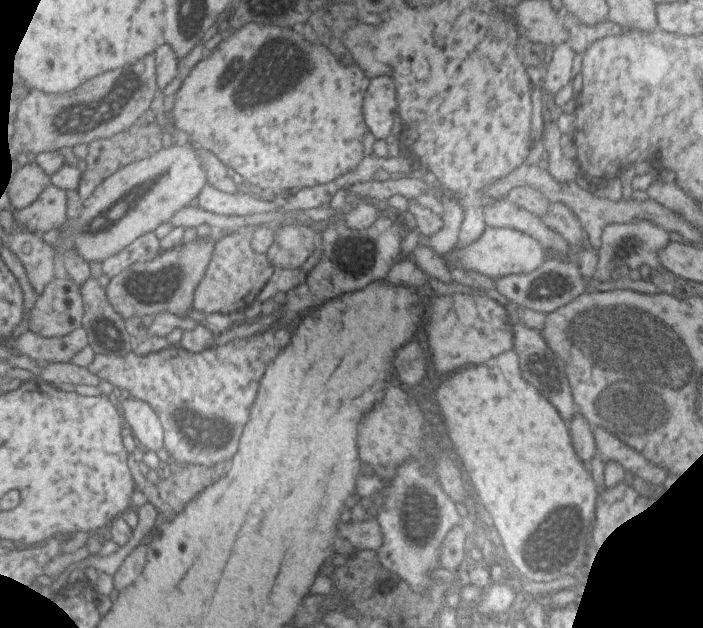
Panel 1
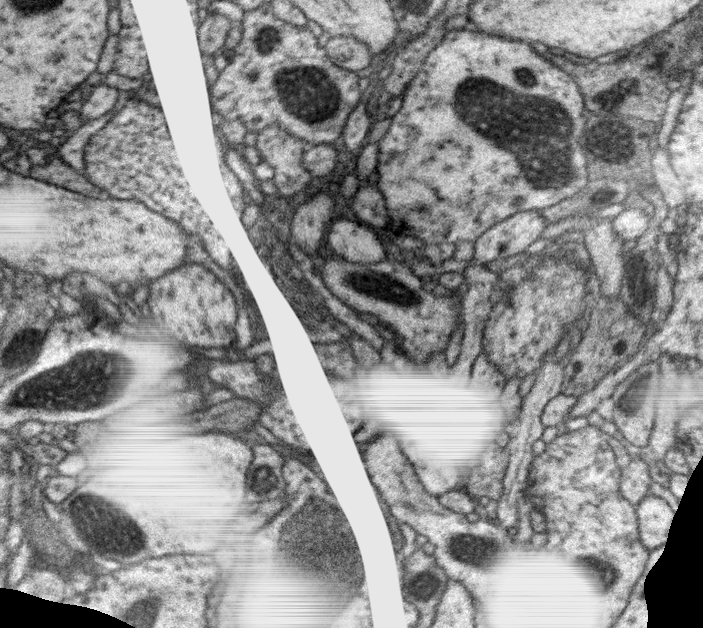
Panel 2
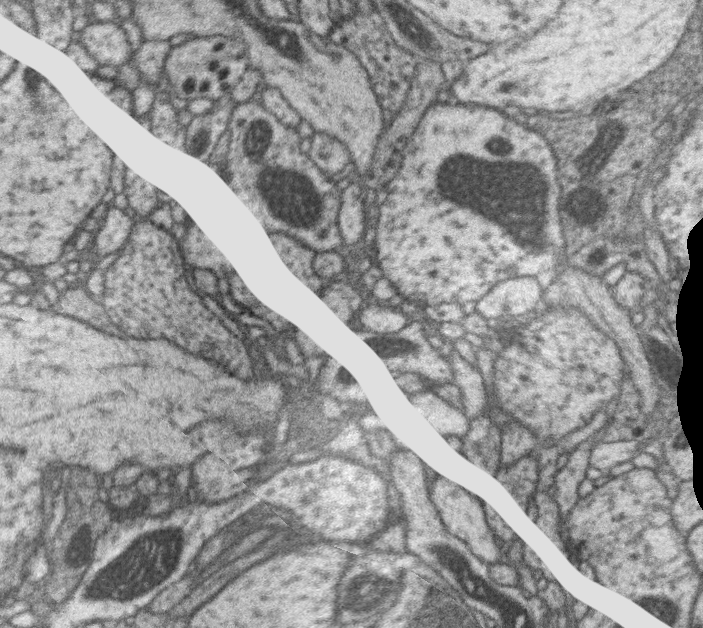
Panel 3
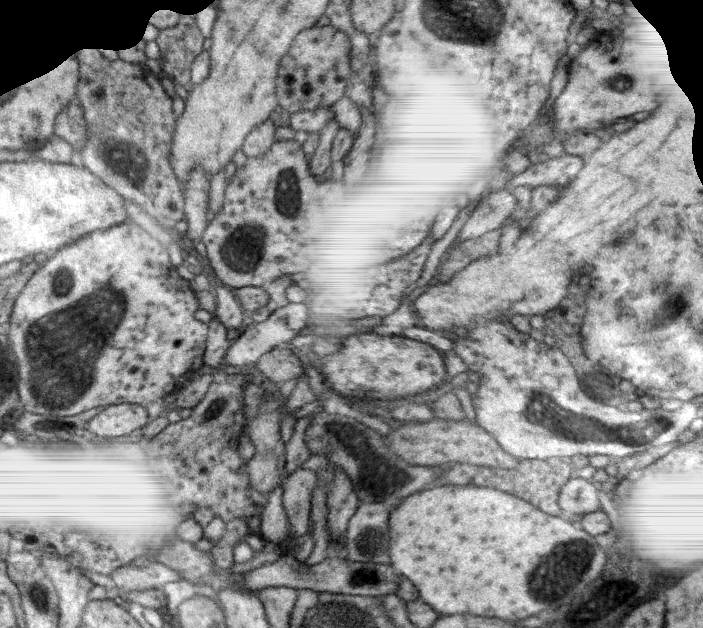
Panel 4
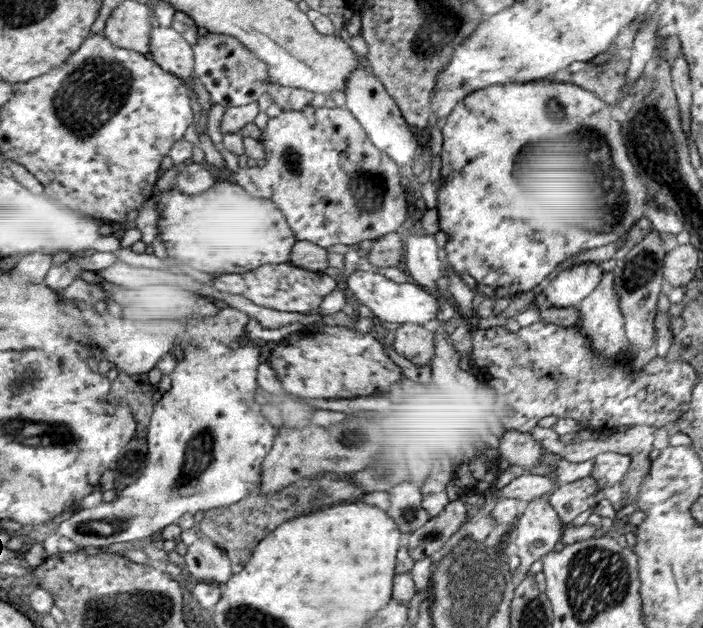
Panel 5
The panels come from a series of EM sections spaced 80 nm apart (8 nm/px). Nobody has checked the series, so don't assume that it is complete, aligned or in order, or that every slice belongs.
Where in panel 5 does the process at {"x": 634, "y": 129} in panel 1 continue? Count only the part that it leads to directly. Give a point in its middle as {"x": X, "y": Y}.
{"x": 673, "y": 555}

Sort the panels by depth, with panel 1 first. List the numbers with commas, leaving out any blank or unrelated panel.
1, 3, 2, 4, 5

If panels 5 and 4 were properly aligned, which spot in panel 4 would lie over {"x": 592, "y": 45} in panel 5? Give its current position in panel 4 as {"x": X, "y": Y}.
{"x": 1, "y": 249}

